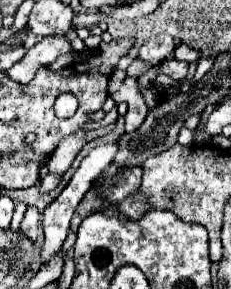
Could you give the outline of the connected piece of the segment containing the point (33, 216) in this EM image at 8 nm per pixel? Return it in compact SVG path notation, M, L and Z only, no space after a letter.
M35 205L27 207L25 217L23 217L23 221L21 221L21 231L23 231L29 239L33 239L33 241L37 239L37 233L39 233L39 219L41 219L41 215L39 215L37 207L35 207Z

